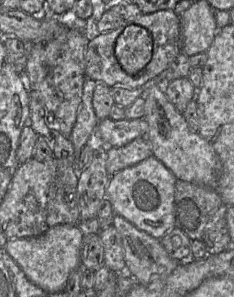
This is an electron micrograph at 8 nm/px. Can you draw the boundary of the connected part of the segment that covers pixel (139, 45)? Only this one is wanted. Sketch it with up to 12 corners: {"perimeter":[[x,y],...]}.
{"perimeter":[[130,24],[115,43],[122,69],[133,76],[152,58],[148,30]]}

